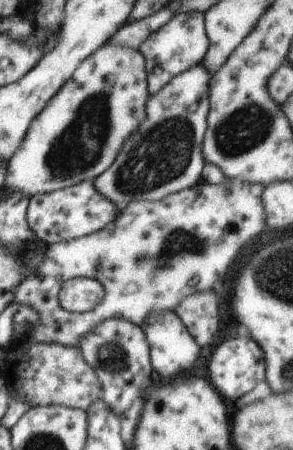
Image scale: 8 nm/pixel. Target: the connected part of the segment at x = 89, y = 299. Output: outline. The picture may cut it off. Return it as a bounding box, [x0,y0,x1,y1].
[58,277,104,312]

